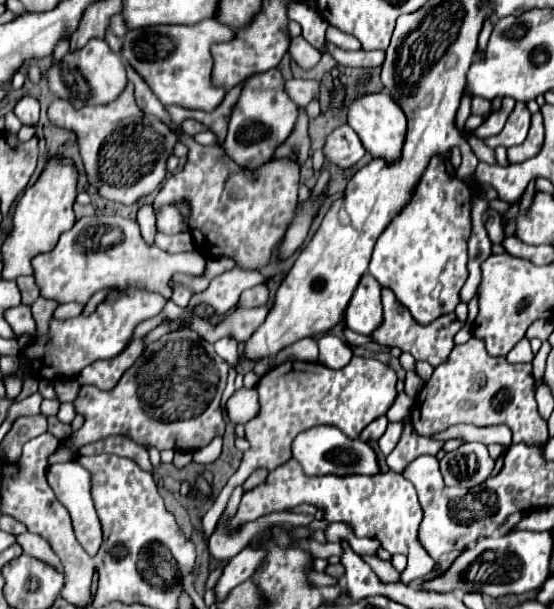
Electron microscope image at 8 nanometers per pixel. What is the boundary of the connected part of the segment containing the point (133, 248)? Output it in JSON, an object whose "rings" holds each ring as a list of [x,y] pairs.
{"rings":[[[96,214],[76,220],[76,224],[62,234],[58,246],[48,254],[36,256],[32,266],[44,298],[54,298],[60,304],[86,304],[94,292],[108,286],[124,288],[128,284],[138,284],[146,290],[162,292],[168,288],[168,282],[176,272],[202,276],[206,270],[206,258],[196,250],[168,254],[156,244],[146,244],[136,220]]]}

